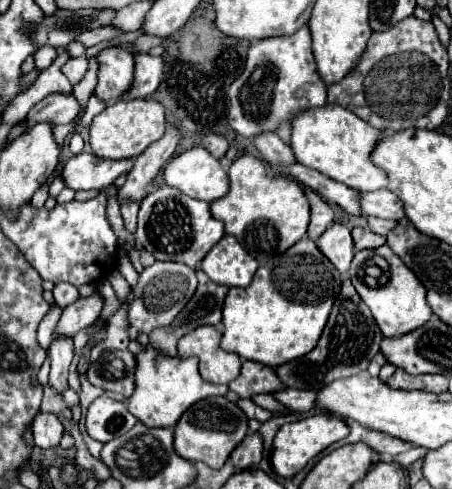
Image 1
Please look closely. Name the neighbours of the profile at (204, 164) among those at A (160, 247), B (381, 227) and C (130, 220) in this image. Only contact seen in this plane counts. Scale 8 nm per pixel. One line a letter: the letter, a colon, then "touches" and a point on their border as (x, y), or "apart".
A: touches (186, 194)
B: apart
C: apart

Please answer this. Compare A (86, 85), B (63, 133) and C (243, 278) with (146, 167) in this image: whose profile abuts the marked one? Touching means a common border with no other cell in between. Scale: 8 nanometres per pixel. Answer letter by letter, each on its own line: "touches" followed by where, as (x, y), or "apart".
A: apart
B: apart
C: apart

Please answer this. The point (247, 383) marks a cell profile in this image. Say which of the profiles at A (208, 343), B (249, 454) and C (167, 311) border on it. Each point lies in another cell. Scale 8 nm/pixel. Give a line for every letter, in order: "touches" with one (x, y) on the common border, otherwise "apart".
A: touches (238, 374)
B: apart
C: apart

